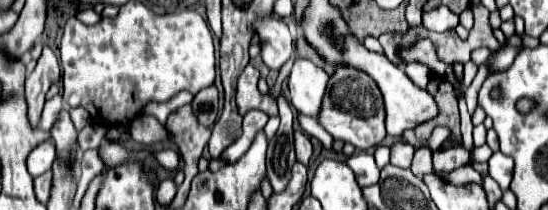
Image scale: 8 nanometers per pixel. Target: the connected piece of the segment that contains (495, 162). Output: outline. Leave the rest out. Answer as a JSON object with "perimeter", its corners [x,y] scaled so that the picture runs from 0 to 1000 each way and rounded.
{"perimeter":[[[903,724],[892,752],[892,838],[914,886],[914,905],[925,905],[932,876],[932,810],[936,771],[918,724]]]}

